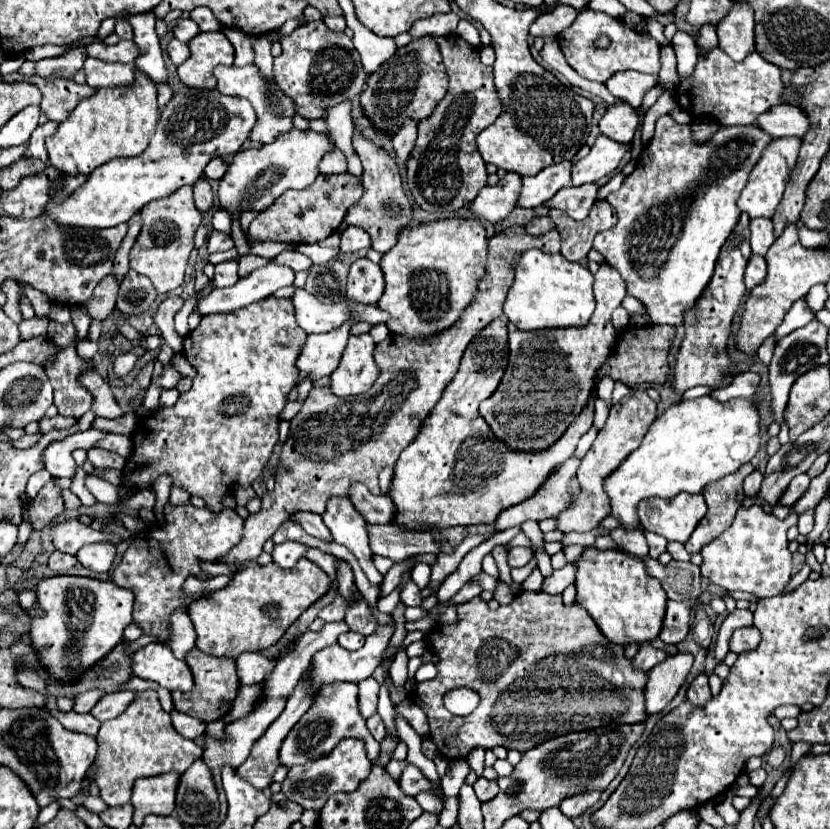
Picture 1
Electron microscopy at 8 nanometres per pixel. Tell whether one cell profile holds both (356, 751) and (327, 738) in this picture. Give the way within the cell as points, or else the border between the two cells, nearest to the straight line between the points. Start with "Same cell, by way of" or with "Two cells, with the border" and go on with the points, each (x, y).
Two cells, with the border (289, 769), (297, 767), (297, 765), (322, 759), (322, 756), (329, 755), (343, 739), (349, 737), (363, 740), (367, 748), (368, 758), (373, 761)

